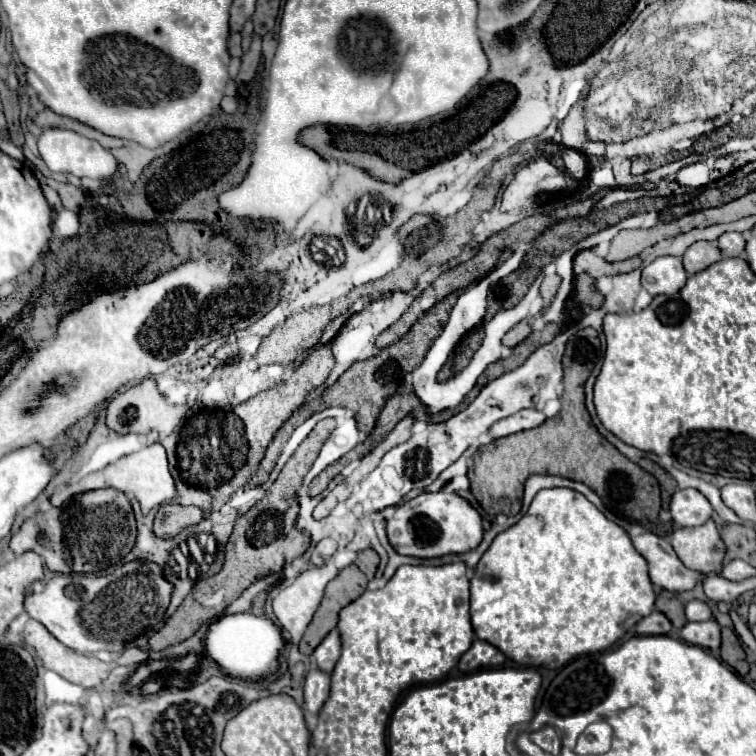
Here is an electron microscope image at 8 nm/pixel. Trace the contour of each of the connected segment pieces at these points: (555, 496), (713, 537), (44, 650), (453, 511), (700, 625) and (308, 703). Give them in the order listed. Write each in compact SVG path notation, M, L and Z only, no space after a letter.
M569 488L541 490L533 498L527 514L509 530L497 534L491 548L479 560L475 576L471 580L471 624L473 624L477 638L493 644L505 656L513 658L517 664L531 666L531 668L557 670L557 668L563 668L575 656L603 652L611 644L615 644L629 628L633 628L641 618L649 616L653 612L653 608L655 608L655 590L653 590L653 584L647 574L647 562L645 562L645 558L641 558L641 554L637 554L635 546L631 544L629 534L619 524L611 522L601 510L597 510L597 506L593 506L583 494L577 494L575 490L569 490Z
M711 518L701 526L677 528L671 536L671 546L689 570L703 574L721 570L727 554L727 544Z
M29 620L25 624L25 642L35 648L37 656L43 660L43 666L57 672L65 680L79 684L83 688L95 688L99 686L107 674L109 666L97 658L87 658L81 654L75 654L67 646L63 646L59 640L55 640L47 628L35 620Z
M425 492L397 506L393 518L387 520L387 536L399 554L417 558L437 558L445 554L463 554L479 546L483 536L483 520L479 512L455 492Z
M687 622L681 630L681 638L689 644L709 648L711 652L719 652L721 630L717 622Z
M317 668L311 670L307 674L303 692L305 692L305 708L313 716L317 716L319 710L323 708L325 700L329 698L329 674L325 674L325 672L317 670Z

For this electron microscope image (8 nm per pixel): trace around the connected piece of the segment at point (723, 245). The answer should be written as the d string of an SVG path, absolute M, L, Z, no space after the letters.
M727 232L719 238L719 250L723 254L723 258L735 258L735 256L743 256L745 252L745 238L739 232Z

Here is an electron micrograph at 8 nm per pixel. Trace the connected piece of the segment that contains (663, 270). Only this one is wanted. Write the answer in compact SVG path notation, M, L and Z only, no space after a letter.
M661 256L643 268L641 284L651 296L657 294L675 294L685 284L687 274L681 266L681 258Z

